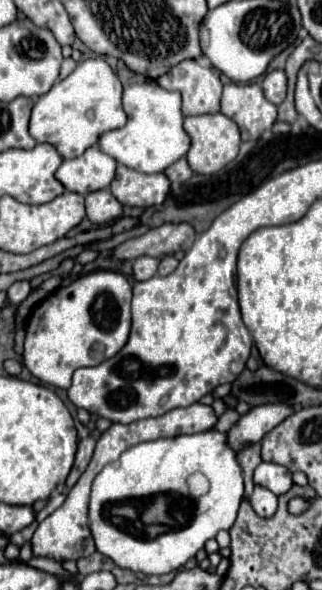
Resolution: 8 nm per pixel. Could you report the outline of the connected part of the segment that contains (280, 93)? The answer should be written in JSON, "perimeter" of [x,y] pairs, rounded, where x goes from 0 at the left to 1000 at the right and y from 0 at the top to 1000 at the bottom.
{"perimeter":[[[854,117],[854,120],[829,124],[823,134],[817,134],[817,141],[811,141],[811,147],[817,147],[823,164],[842,175],[866,178],[885,168],[885,158],[891,158],[891,131],[885,131],[885,120],[879,117]]]}

